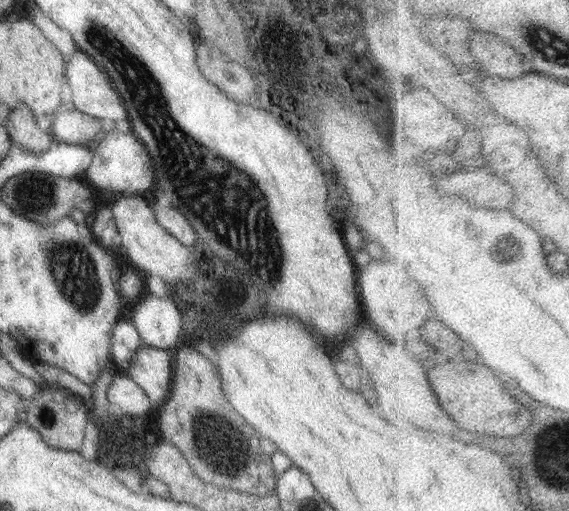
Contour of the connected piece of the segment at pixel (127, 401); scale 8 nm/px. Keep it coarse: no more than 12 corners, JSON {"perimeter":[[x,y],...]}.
{"perimeter":[[123,371],[106,393],[113,411],[126,418],[157,405]]}

